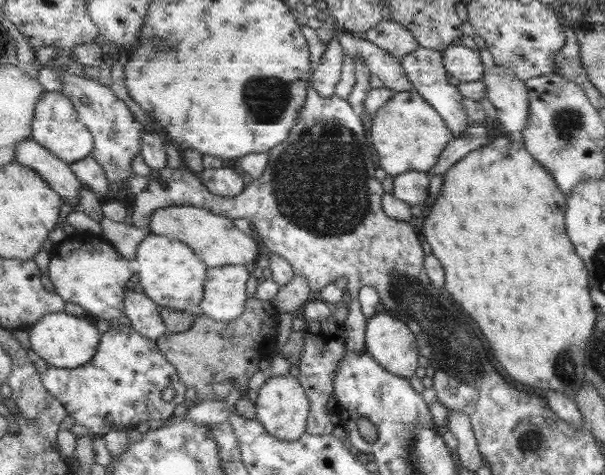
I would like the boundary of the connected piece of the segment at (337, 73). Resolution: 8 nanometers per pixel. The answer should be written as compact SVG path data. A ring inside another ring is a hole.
M335 31L331 41L326 45L328 47L326 54L316 60L312 69L313 87L322 96L331 97L342 76L345 50L341 42L338 42L338 34Z

